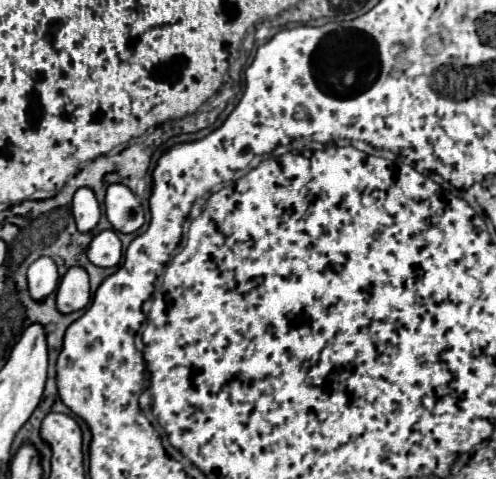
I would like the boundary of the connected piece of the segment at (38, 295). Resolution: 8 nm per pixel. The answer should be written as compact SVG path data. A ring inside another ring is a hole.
M42 256L28 268L28 288L30 296L40 302L46 300L58 286L58 270L52 258Z

